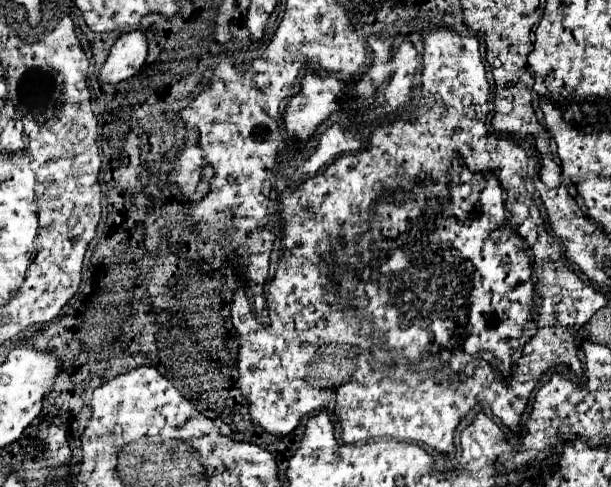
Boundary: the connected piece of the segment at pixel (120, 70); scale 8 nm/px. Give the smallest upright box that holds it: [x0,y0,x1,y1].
[98,32,148,84]

